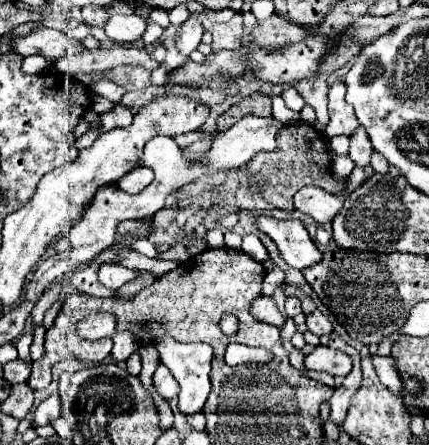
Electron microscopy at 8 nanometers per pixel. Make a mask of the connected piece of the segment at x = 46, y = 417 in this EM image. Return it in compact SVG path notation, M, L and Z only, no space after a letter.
M55 393L47 401L43 401L33 413L33 427L51 425L59 415L61 415L61 397L59 393Z

